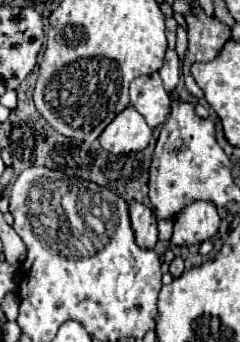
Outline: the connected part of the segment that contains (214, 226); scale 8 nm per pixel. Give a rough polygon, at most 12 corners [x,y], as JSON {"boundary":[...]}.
{"boundary":[[211,202],[185,206],[175,228],[183,242],[217,234],[221,218]]}

